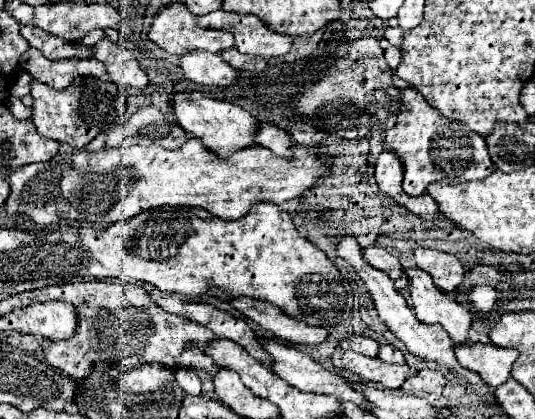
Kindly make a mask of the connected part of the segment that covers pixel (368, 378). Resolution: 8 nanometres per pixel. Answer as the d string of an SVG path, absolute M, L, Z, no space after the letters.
M337 350L331 356L335 368L351 370L353 374L361 376L365 382L377 382L385 388L401 388L405 380L417 374L417 370L407 368L407 364L387 364L379 358L367 358L353 350Z

